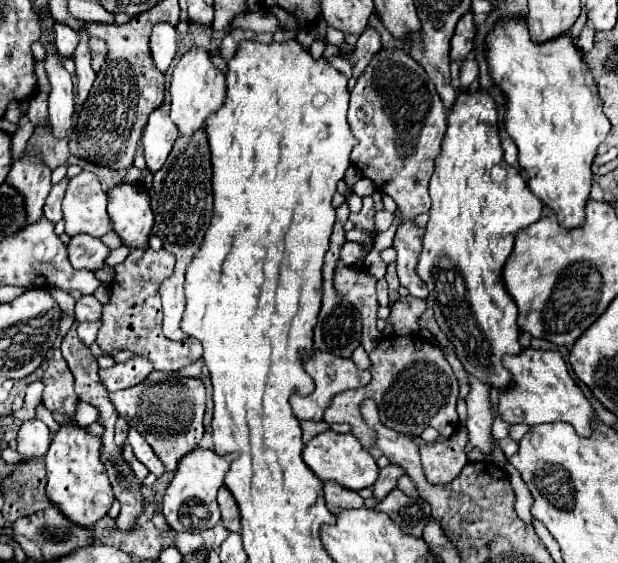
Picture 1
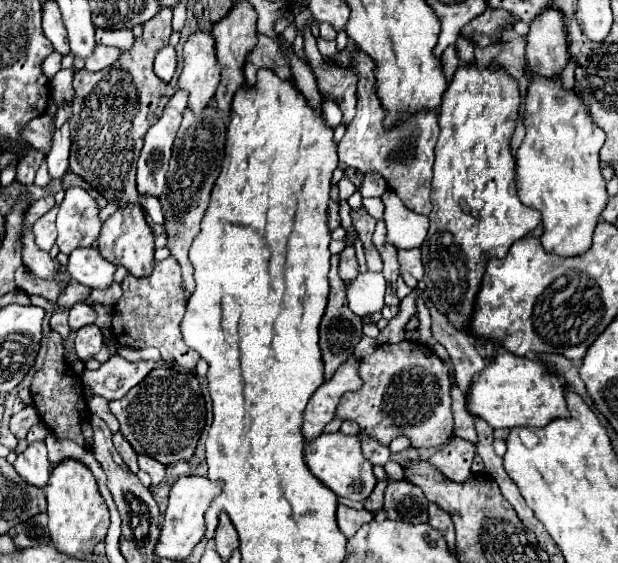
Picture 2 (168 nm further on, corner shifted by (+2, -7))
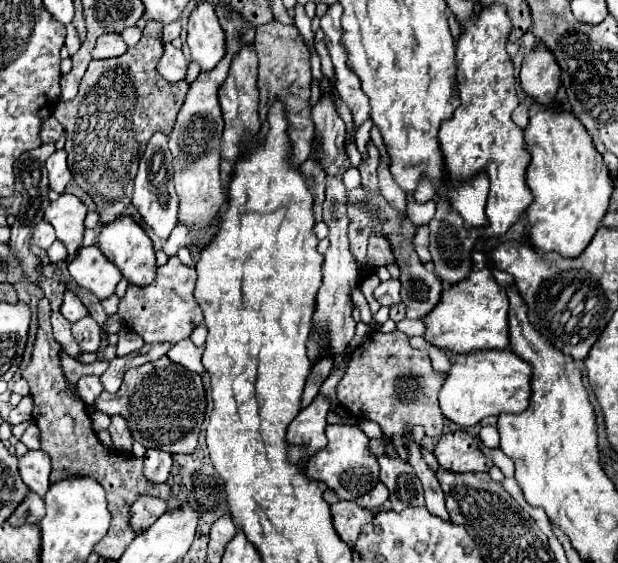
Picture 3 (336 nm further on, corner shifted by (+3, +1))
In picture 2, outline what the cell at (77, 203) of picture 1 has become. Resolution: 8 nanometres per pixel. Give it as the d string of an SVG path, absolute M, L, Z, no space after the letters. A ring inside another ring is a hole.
M70 186L60 204L56 218L58 226L58 248L64 254L70 254L74 248L92 246L98 238L102 220L98 216L100 208L96 200L80 186Z

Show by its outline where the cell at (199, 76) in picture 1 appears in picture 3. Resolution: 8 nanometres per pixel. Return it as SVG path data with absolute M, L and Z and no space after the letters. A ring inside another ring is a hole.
M199 2L189 16L187 44L191 58L199 62L201 70L211 70L225 56L225 34L215 16L215 8L209 2Z

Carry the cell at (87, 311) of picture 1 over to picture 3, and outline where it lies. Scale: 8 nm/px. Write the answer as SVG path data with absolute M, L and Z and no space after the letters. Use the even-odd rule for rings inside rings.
M71 290L65 292L65 296L63 296L63 304L61 304L59 312L61 312L69 322L75 322L75 320L87 316L87 308L81 304L81 300L79 300Z

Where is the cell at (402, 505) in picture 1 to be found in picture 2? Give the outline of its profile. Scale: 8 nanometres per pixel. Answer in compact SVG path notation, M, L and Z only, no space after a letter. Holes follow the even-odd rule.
M388 480L384 510L392 520L412 524L428 520L428 500L424 498L424 492L406 480Z

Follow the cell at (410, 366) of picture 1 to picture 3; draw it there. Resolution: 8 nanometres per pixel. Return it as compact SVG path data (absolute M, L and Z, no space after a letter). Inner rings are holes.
M377 330L349 356L347 370L337 384L337 400L353 416L377 422L387 436L403 434L409 422L413 422L413 426L421 424L427 436L441 436L445 418L439 410L437 394L443 380L445 374L433 372L429 354L411 348L403 332L395 330L385 334Z

